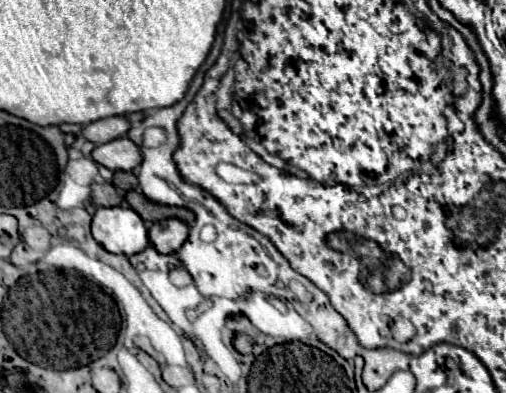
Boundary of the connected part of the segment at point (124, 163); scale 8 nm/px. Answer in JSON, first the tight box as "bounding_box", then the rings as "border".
{"bounding_box":[91,137,141,171],"border":[[[119,137],[97,145],[91,151],[95,163],[111,169],[111,171],[135,171],[141,165],[141,151],[129,137]]]}

